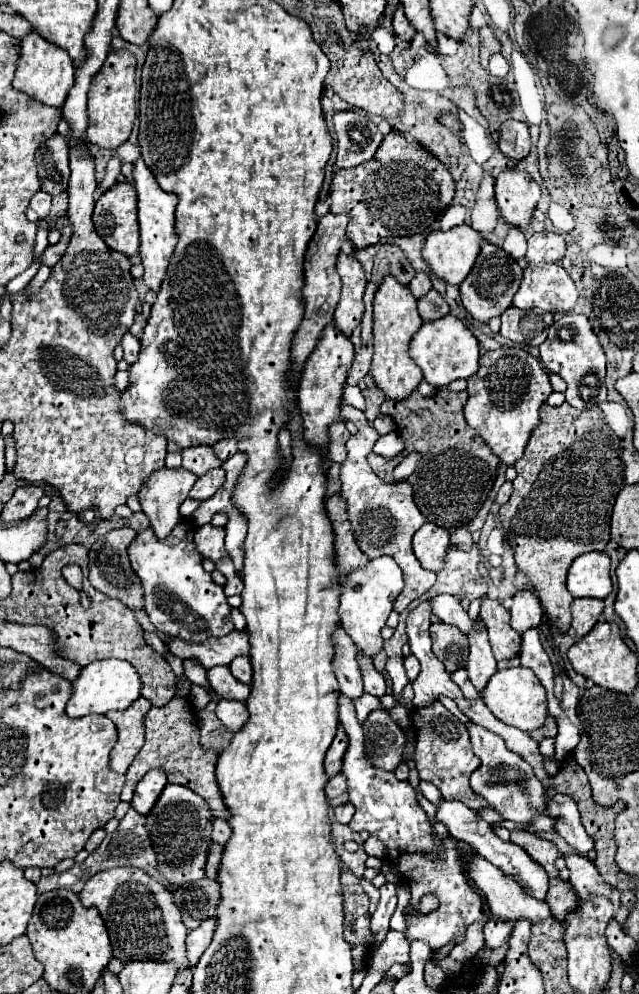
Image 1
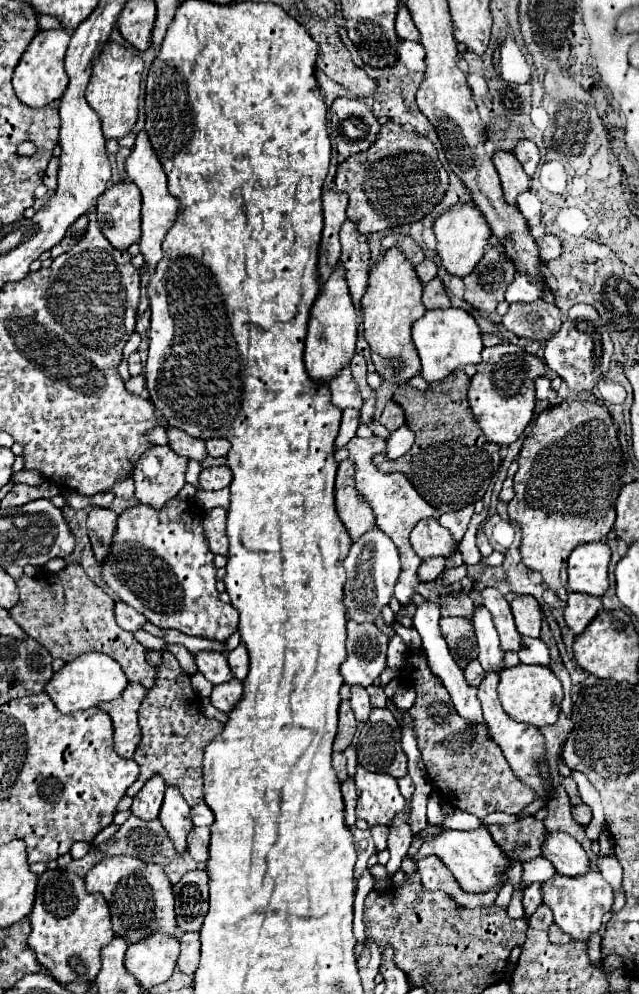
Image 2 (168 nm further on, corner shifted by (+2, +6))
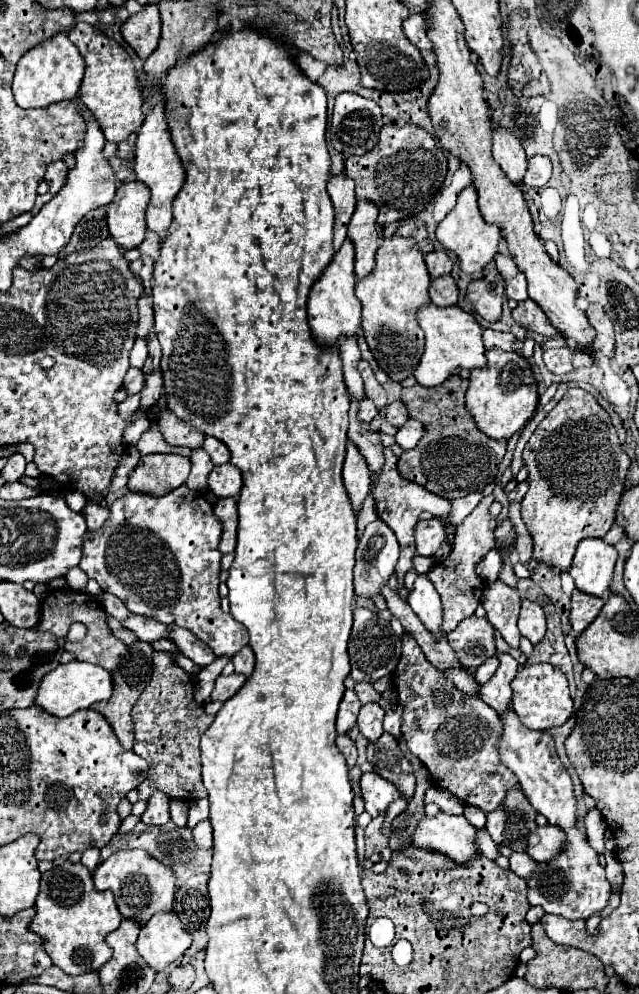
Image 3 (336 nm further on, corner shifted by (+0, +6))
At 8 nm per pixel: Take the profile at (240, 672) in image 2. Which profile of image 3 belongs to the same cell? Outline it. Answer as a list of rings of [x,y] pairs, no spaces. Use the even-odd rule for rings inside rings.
[[[246,645],[246,647],[242,647],[234,657],[232,657],[232,663],[234,663],[234,667],[236,667],[236,673],[242,673],[242,675],[250,675],[252,673],[252,669],[254,669],[254,653],[252,653],[252,649]]]

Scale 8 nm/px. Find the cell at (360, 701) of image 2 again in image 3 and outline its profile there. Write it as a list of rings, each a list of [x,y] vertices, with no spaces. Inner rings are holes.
[[[366,703],[358,715],[358,729],[368,741],[376,741],[382,735],[384,709],[378,703]]]

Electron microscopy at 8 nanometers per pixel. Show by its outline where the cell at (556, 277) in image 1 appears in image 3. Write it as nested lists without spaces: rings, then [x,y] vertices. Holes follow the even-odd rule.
[[[518,273],[510,281],[506,281],[506,297],[508,299],[514,299],[514,301],[526,301],[528,299],[528,293],[526,293],[526,277],[522,273]]]

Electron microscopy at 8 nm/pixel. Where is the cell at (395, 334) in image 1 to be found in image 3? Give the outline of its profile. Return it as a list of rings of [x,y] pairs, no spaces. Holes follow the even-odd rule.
[[[390,237],[384,239],[378,247],[376,253],[376,267],[372,269],[372,273],[356,283],[356,297],[362,303],[362,331],[364,337],[368,341],[368,347],[378,363],[378,367],[392,379],[392,381],[402,381],[406,377],[410,377],[414,373],[414,369],[420,363],[420,357],[424,353],[424,333],[418,327],[416,321],[416,311],[430,303],[428,299],[428,285],[430,285],[430,275],[424,263],[424,255],[420,253],[418,245],[414,239],[410,237]]]

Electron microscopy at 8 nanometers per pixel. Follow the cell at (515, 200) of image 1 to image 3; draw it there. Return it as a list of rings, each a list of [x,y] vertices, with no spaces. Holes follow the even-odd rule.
[[[496,129],[494,131],[494,145],[492,145],[494,159],[506,173],[506,177],[514,183],[520,185],[522,177],[526,173],[526,153],[520,141],[506,129]]]

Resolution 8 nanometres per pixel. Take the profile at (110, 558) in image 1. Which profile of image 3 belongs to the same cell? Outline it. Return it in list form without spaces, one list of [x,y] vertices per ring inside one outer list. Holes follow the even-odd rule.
[[[90,503],[86,505],[84,509],[84,517],[86,517],[86,525],[88,525],[88,531],[96,531],[104,525],[104,521],[110,517],[110,509],[108,507],[102,507],[98,503]]]

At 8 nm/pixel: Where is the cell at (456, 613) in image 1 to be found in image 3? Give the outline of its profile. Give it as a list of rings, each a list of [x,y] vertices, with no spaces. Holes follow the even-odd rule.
[[[496,653],[496,659],[500,661],[500,665],[498,665],[494,677],[486,685],[482,685],[480,697],[490,707],[494,707],[498,713],[502,713],[502,709],[506,709],[506,705],[510,705],[510,701],[512,701],[510,681],[514,679],[514,675],[518,671],[518,661],[508,653]]]

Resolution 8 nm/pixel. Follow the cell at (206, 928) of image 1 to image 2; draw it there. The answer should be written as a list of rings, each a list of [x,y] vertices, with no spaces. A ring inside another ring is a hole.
[[[184,933],[180,937],[180,943],[182,943],[182,953],[178,957],[178,967],[182,973],[194,975],[200,959],[200,937],[198,933]]]

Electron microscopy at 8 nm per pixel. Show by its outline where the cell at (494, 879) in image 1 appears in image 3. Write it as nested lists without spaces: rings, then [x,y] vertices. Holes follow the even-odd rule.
[[[440,811],[432,819],[422,817],[412,839],[414,845],[434,853],[442,853],[456,865],[464,865],[466,861],[480,855],[476,843],[478,829],[470,825],[464,815],[450,815]]]

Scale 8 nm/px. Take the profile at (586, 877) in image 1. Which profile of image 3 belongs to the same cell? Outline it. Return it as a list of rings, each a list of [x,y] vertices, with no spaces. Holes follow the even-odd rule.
[[[544,825],[538,827],[528,841],[528,849],[526,853],[534,859],[534,861],[550,861],[554,859],[558,853],[562,853],[566,849],[566,833],[558,827],[558,825]]]

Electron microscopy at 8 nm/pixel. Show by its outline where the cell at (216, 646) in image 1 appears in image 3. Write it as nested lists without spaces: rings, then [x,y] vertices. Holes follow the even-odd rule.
[[[130,615],[122,625],[128,627],[130,631],[134,631],[138,635],[138,639],[146,641],[146,643],[154,643],[156,639],[168,639],[166,625],[162,625],[160,621],[154,621],[150,617]]]

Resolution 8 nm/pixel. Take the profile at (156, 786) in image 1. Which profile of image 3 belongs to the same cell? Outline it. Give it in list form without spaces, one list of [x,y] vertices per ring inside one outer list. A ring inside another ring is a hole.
[[[154,791],[148,799],[148,807],[142,815],[142,821],[146,825],[164,825],[164,823],[168,823],[170,821],[168,801],[170,801],[170,797],[166,797],[166,793]]]

